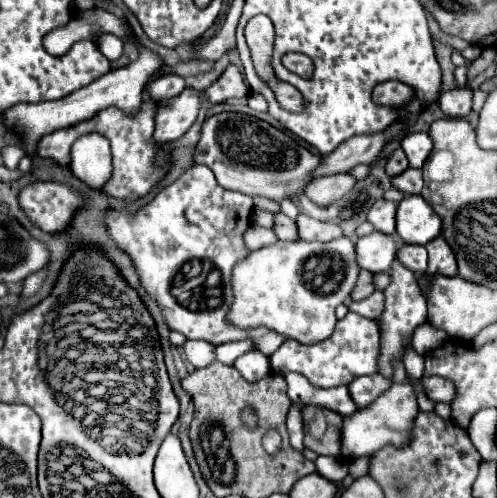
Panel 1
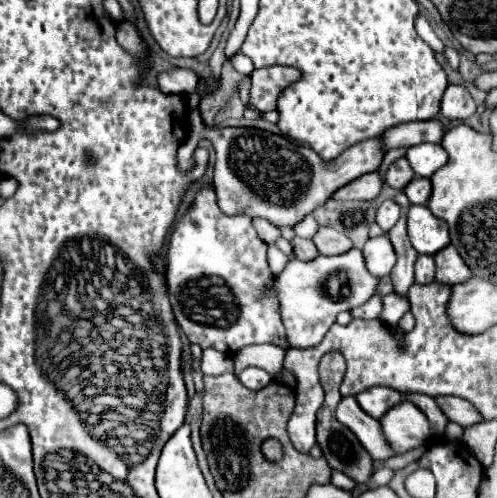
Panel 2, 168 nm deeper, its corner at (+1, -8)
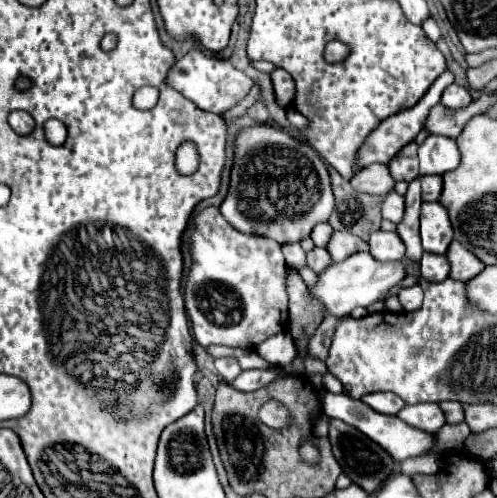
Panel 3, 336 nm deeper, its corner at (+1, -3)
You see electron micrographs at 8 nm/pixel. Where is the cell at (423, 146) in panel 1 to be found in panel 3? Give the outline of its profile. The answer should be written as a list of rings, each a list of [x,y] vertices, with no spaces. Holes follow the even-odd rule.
[[[429,135],[419,145],[421,175],[441,175],[459,165],[459,151],[455,139]]]

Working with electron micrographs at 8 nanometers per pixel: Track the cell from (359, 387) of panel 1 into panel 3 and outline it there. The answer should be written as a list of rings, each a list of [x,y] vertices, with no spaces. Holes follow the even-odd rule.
[[[369,393],[369,395],[363,395],[361,401],[385,415],[397,415],[397,411],[405,407],[405,401],[395,393]]]

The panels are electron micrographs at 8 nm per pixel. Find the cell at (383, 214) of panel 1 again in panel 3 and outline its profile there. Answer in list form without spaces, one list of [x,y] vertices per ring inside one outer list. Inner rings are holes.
[[[391,191],[383,201],[383,219],[399,223],[401,217],[403,217],[403,195]]]

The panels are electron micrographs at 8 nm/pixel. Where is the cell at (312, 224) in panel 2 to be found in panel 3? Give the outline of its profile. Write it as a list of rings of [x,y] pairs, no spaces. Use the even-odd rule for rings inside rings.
[[[317,223],[315,227],[313,227],[313,231],[311,231],[311,239],[313,239],[313,243],[317,245],[317,247],[325,247],[327,245],[327,239],[329,239],[329,235],[331,235],[331,225],[329,223]]]

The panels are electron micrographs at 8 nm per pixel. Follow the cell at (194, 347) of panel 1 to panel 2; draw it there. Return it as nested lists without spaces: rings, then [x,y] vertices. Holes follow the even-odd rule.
[[[207,348],[203,352],[201,370],[203,370],[203,374],[209,374],[209,376],[219,376],[223,372],[233,374],[233,358],[229,358],[225,352],[217,352],[213,348]]]

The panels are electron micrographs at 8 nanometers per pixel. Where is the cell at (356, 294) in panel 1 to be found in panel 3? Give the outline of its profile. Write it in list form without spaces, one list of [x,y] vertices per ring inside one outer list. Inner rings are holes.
[[[441,401],[439,407],[443,409],[447,423],[461,423],[463,421],[463,407],[459,401]]]

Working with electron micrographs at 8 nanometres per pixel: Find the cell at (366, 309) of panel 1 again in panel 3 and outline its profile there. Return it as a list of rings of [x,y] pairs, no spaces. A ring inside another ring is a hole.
[[[413,285],[413,287],[407,287],[407,289],[401,289],[399,291],[399,301],[403,305],[405,311],[415,311],[421,307],[421,301],[423,301],[423,291],[419,285]]]

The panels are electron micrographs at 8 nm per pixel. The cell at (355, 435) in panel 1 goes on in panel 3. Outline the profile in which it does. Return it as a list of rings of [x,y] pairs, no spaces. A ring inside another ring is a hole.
[[[419,403],[419,405],[405,405],[399,413],[399,419],[403,419],[407,425],[427,431],[427,433],[437,433],[439,427],[445,425],[443,411],[439,409],[437,403]]]

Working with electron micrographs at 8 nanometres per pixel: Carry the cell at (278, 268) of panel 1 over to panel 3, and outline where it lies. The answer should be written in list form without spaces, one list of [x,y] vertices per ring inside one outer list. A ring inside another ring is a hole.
[[[357,251],[343,261],[333,261],[327,269],[317,275],[317,283],[309,287],[309,297],[319,301],[327,315],[345,317],[355,307],[367,307],[379,297],[383,297],[393,285],[397,285],[405,277],[403,263],[379,263],[367,251]]]

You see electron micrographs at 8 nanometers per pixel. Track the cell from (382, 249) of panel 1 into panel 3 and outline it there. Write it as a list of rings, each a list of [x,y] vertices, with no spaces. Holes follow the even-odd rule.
[[[373,231],[369,237],[369,253],[377,261],[401,261],[405,257],[405,247],[399,235],[387,231]]]

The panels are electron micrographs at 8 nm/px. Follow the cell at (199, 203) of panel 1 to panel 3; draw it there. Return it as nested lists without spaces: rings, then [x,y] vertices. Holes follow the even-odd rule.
[[[207,207],[193,219],[189,253],[193,265],[183,289],[185,309],[201,347],[227,345],[255,349],[267,337],[285,331],[285,259],[277,241],[237,231],[223,219],[217,207]]]

